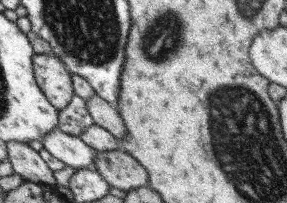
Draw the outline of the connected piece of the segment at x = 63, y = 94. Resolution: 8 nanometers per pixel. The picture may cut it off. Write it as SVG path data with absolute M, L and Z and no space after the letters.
M52 53L32 56L32 71L40 93L58 111L73 96L71 77L64 66Z

